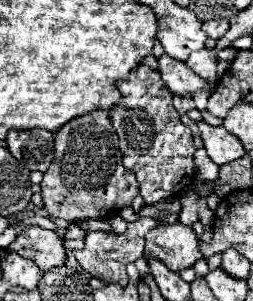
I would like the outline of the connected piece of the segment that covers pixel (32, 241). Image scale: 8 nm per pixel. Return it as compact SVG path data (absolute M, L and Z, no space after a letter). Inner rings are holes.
M30 226L22 232L22 256L30 260L38 260L40 268L50 270L66 264L64 240L46 228Z

